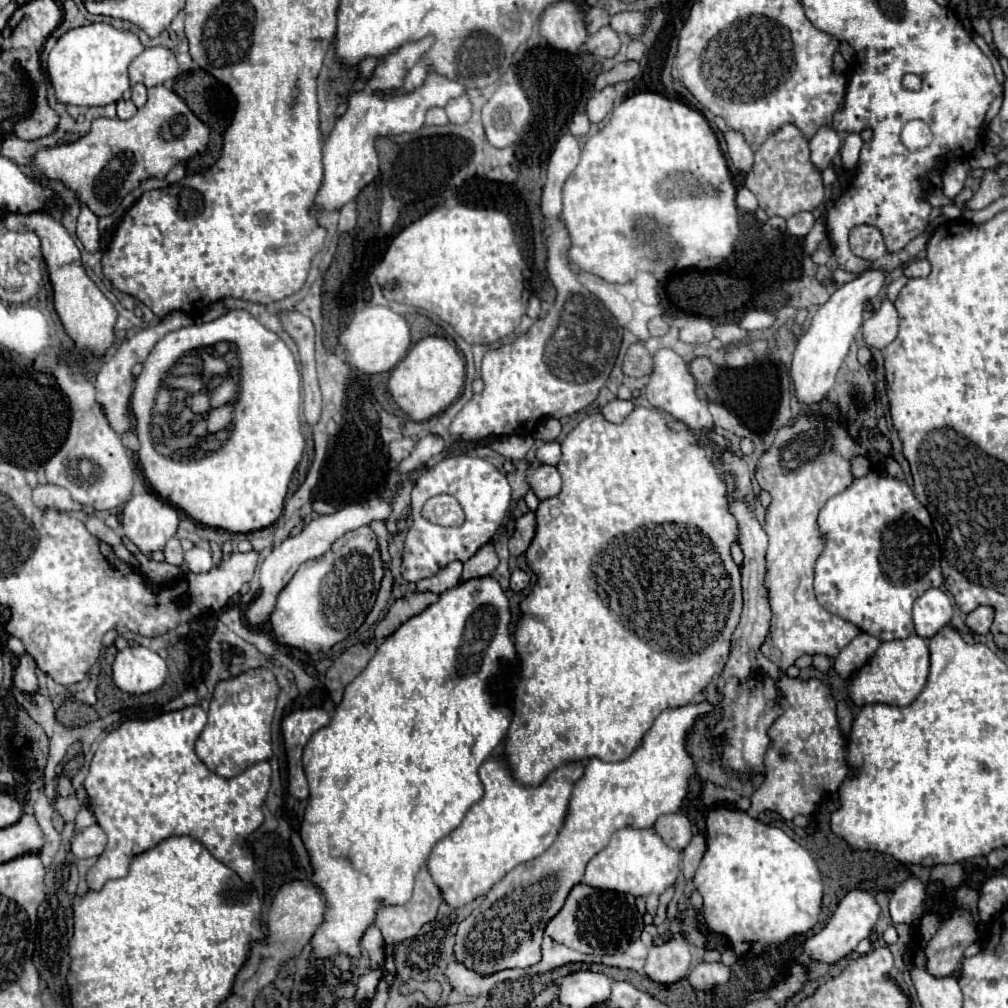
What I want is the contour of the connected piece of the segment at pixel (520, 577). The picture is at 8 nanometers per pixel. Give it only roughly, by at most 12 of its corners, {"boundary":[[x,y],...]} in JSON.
{"boundary":[[513,570],[511,590],[521,592],[529,586],[525,570]]}

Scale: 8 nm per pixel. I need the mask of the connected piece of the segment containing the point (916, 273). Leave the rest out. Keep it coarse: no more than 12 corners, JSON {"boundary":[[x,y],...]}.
{"boundary":[[925,258],[905,266],[907,278],[921,278],[931,272]]}

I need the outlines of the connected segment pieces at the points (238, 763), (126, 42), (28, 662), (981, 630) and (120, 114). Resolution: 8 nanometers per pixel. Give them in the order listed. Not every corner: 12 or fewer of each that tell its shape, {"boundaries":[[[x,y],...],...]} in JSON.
{"boundaries":[[[267,668],[217,682],[195,744],[231,778],[271,758]],[[109,24],[65,32],[47,58],[61,104],[107,106],[143,52]],[[25,654],[19,656],[13,684],[33,694],[37,690],[37,664]],[[979,606],[969,612],[965,624],[975,634],[987,634],[993,608]],[[131,100],[117,102],[117,118],[129,120],[137,112]]]}

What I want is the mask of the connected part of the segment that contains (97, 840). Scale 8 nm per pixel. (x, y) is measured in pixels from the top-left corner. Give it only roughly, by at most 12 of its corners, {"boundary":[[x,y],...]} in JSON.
{"boundary":[[99,824],[81,830],[71,842],[75,858],[99,856],[107,842]]}

